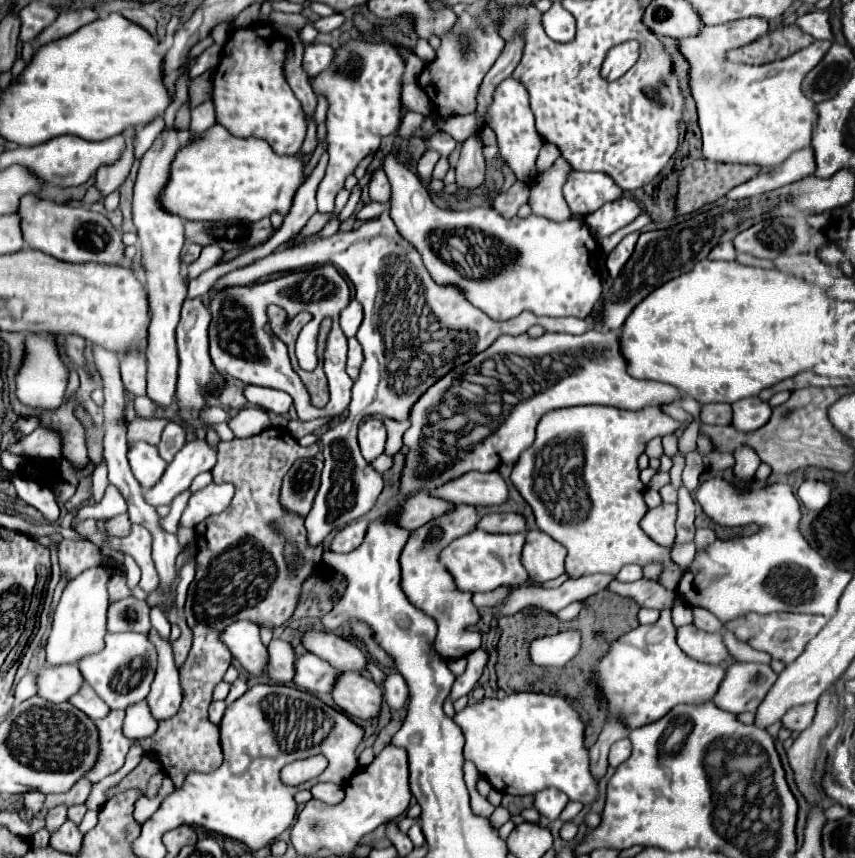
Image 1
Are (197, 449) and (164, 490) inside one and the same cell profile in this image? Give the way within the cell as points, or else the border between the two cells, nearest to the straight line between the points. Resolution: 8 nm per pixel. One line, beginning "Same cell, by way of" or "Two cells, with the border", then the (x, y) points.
Same cell, by way of (193, 461), (164, 489)

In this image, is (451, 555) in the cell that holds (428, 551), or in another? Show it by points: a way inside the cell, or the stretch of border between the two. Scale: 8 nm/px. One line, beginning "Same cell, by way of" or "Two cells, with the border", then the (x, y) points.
Two cells, with the border (465, 593), (457, 589), (452, 575), (444, 568), (444, 565), (441, 565), (439, 555), (452, 540), (460, 538), (464, 534), (469, 534), (476, 529)

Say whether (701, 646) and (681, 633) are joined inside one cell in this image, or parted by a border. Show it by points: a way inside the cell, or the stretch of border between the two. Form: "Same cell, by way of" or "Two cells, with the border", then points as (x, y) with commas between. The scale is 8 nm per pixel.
Same cell, by way of (691, 640)

